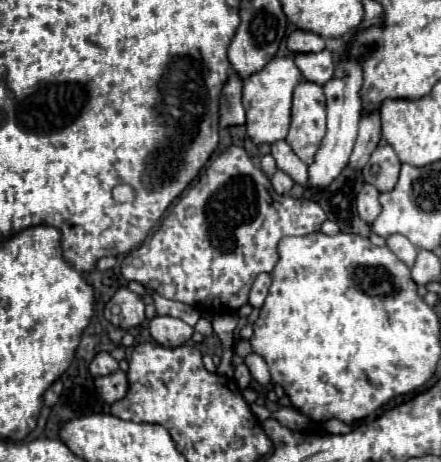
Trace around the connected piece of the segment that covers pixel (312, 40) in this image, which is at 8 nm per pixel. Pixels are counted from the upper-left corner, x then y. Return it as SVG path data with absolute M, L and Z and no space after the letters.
M294 30L288 36L288 50L298 54L298 52L322 52L324 50L324 40L314 34L314 32L304 32L304 30Z

